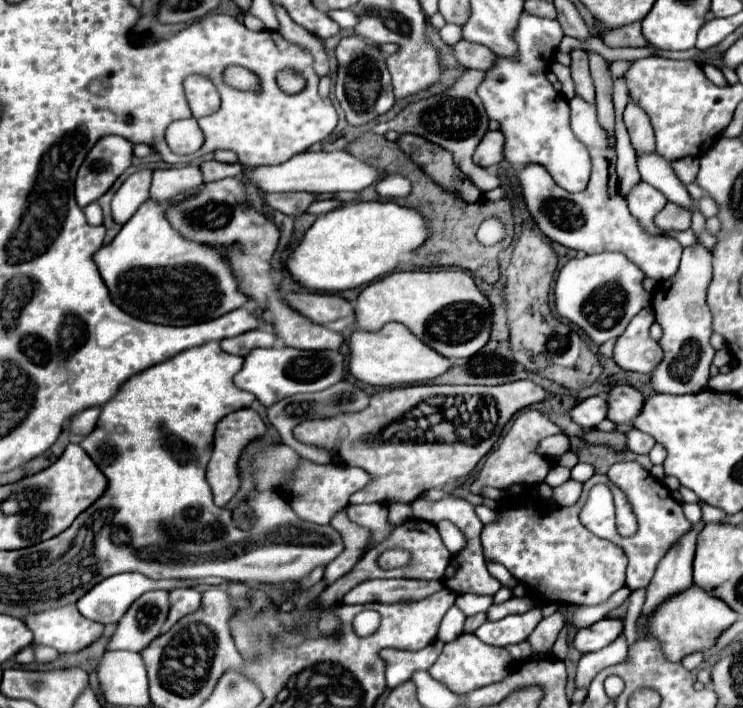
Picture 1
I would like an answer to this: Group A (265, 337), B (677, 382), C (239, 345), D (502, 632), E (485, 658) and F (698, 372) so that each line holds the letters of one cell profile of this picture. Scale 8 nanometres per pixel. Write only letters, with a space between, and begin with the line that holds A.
A C
B F
D
E

